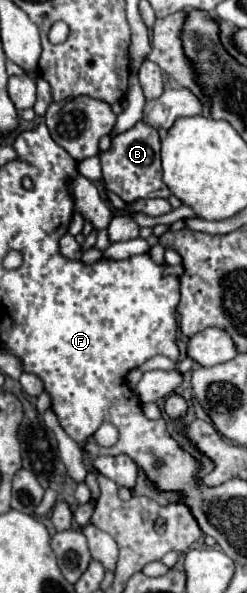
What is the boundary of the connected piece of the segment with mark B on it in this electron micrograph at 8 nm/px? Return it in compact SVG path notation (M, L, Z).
M137 122L131 130L115 136L111 140L111 148L101 158L103 180L109 192L115 192L125 202L139 198L169 198L171 190L161 180L161 156L159 156L159 134L155 128Z

